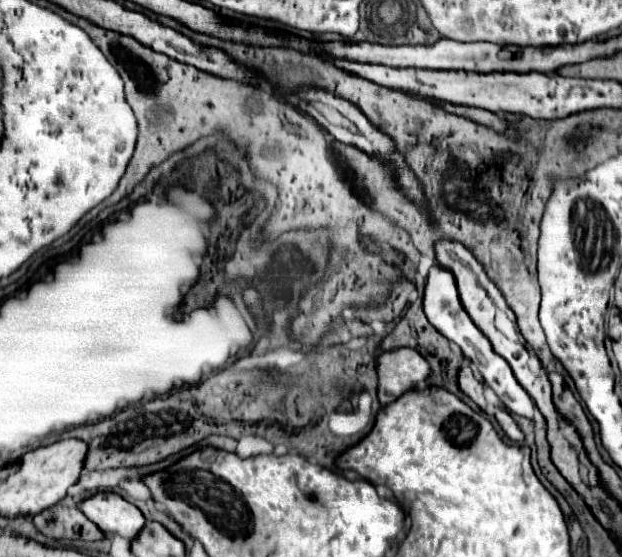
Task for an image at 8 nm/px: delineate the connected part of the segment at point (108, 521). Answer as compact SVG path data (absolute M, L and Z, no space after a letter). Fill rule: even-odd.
M98 492L78 504L78 508L106 534L120 534L128 540L134 540L144 526L144 516L138 508L132 508L116 492Z

